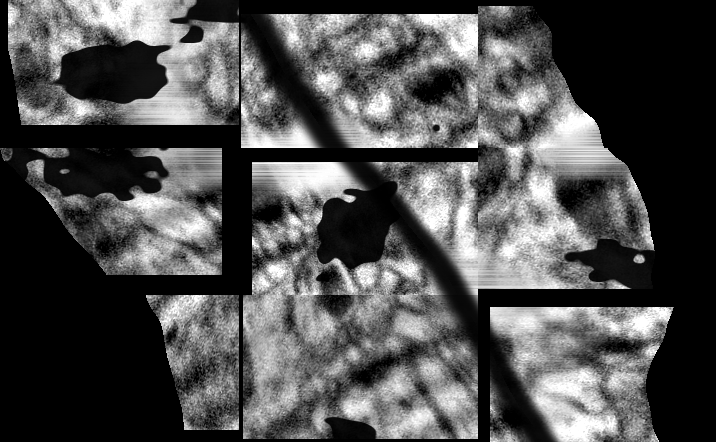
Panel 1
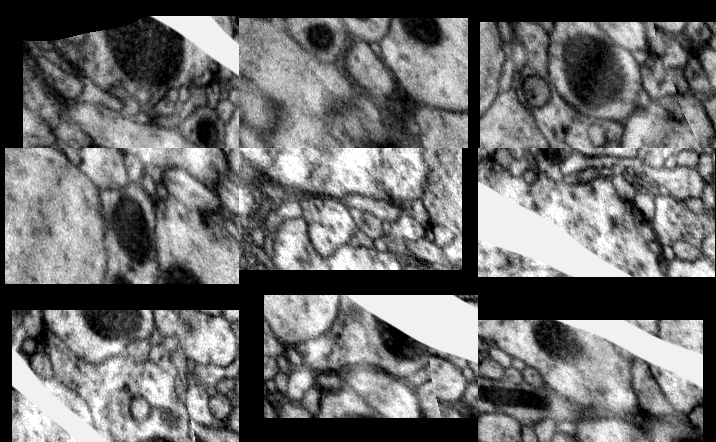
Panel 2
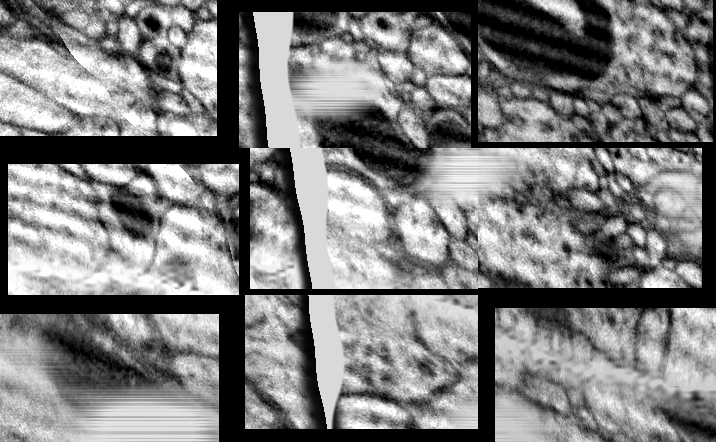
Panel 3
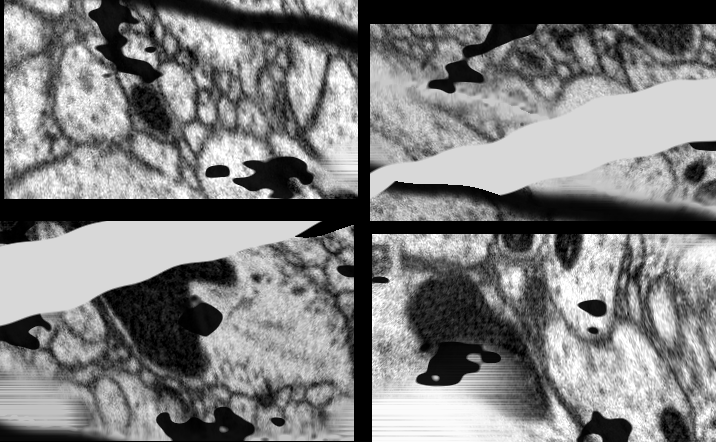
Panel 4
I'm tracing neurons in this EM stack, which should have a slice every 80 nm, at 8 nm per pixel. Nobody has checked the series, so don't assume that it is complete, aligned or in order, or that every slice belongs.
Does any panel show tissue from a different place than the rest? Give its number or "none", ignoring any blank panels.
1

